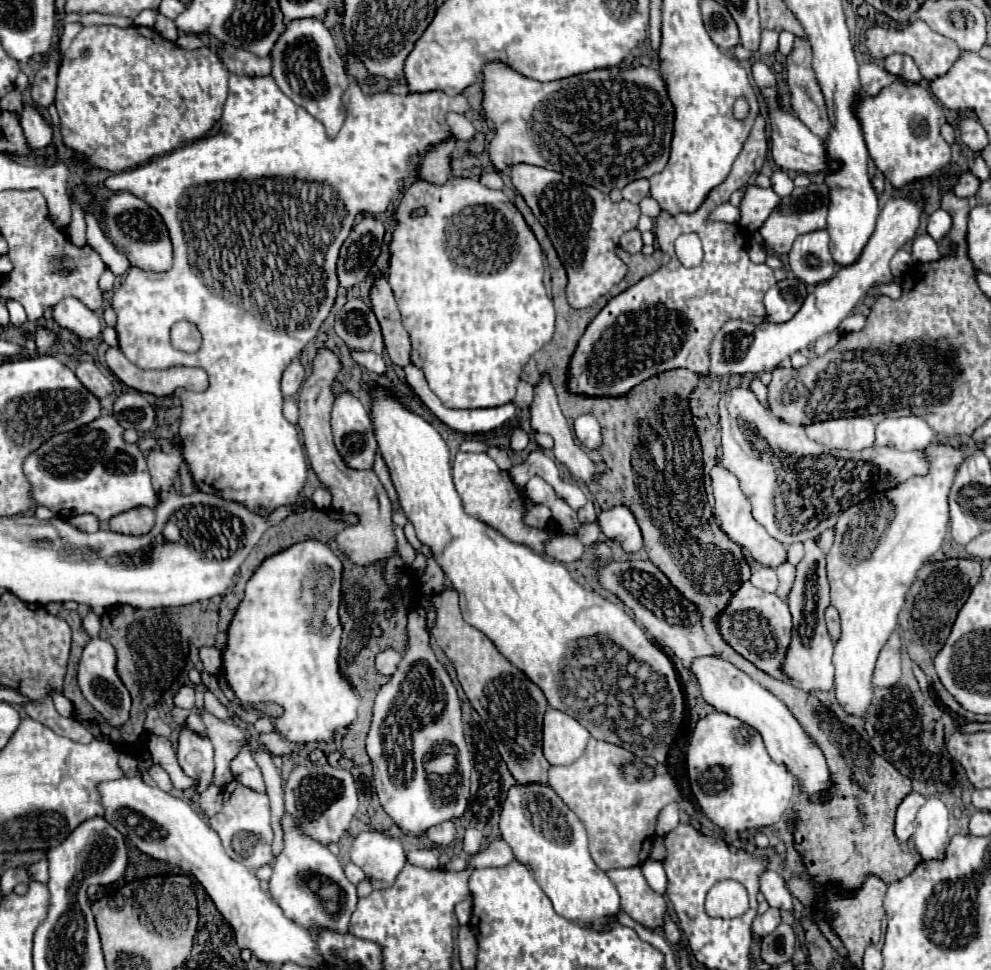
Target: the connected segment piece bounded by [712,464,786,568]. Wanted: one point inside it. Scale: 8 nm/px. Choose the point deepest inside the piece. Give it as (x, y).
(732, 508)

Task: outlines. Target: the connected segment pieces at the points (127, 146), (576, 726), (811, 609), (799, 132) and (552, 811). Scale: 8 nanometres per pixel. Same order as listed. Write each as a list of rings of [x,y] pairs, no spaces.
[[[84,26],[80,30],[80,34],[72,40],[70,48],[64,52],[64,58],[62,58],[62,64],[60,64],[60,70],[58,70],[58,88],[56,88],[56,102],[54,104],[56,104],[56,110],[58,110],[60,120],[62,120],[62,140],[72,152],[82,154],[90,168],[94,166],[94,168],[118,174],[118,172],[142,166],[150,158],[164,156],[164,154],[180,148],[180,146],[184,146],[192,140],[198,140],[198,138],[202,138],[210,132],[210,128],[222,116],[222,108],[224,108],[224,102],[226,102],[226,96],[228,96],[228,76],[230,74],[222,66],[218,56],[206,46],[202,46],[198,50],[184,50],[178,44],[162,38],[156,30],[142,28],[142,26],[128,26],[128,28],[120,28],[120,26]]]
[[[548,708],[544,714],[542,750],[550,764],[570,764],[586,748],[588,730],[568,714]]]
[[[814,540],[804,542],[804,558],[796,566],[796,582],[788,596],[788,606],[792,614],[792,640],[782,660],[784,682],[792,684],[798,690],[832,690],[834,686],[834,666],[832,666],[832,640],[824,622],[824,610],[830,604],[830,586],[826,580],[826,558]]]
[[[754,62],[752,66],[752,74],[756,84],[762,88],[762,94],[768,102],[768,114],[770,114],[770,124],[772,124],[772,158],[774,162],[782,168],[782,170],[792,170],[792,172],[802,172],[802,174],[832,174],[836,170],[840,170],[840,160],[828,160],[828,152],[826,152],[826,142],[822,138],[818,138],[816,134],[812,134],[794,114],[782,112],[780,110],[780,102],[778,102],[778,92],[776,92],[776,80],[774,80],[774,72],[772,68],[768,68],[764,62]]]
[[[514,784],[502,804],[498,826],[502,838],[512,848],[514,858],[520,864],[530,866],[536,882],[552,900],[554,910],[560,916],[578,924],[592,924],[598,930],[608,928],[610,918],[620,910],[616,886],[590,858],[582,822],[548,784]]]

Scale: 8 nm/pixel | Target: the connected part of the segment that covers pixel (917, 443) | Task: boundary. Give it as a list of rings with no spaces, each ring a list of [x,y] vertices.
[[[918,416],[886,418],[876,426],[876,446],[894,446],[898,450],[922,450],[936,442],[936,432]]]

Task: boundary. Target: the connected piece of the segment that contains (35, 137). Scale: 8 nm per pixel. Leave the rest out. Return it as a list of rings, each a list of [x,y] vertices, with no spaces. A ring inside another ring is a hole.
[[[24,106],[20,126],[24,130],[24,138],[26,138],[28,146],[30,146],[30,150],[44,148],[44,146],[50,144],[52,128],[50,128],[48,120],[34,106]]]

